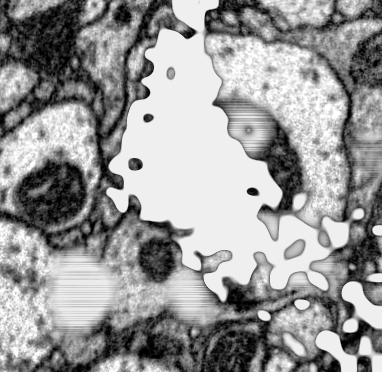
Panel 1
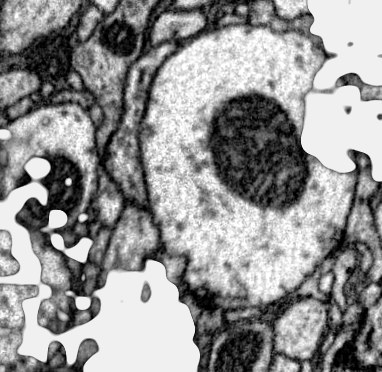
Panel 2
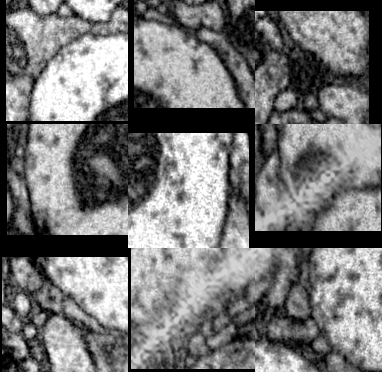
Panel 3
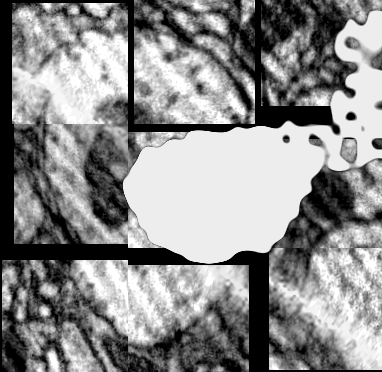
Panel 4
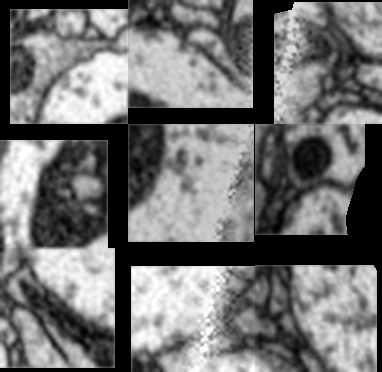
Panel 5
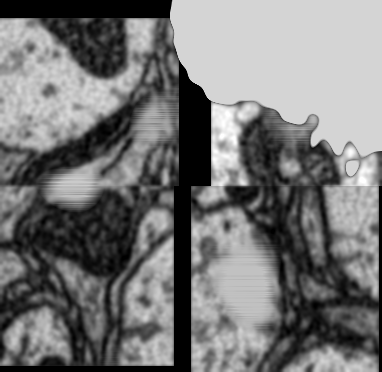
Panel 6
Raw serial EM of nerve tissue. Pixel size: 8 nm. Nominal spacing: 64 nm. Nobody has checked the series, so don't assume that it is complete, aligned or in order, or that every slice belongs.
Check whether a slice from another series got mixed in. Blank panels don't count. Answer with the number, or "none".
none

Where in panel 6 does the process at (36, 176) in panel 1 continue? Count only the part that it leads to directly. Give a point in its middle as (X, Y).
(39, 350)

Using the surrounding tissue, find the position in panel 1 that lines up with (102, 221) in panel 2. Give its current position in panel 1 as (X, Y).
(104, 217)

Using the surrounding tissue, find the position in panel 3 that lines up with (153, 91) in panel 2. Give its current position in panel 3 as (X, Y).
(226, 79)

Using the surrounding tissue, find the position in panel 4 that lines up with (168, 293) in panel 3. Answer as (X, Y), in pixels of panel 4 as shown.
(172, 312)

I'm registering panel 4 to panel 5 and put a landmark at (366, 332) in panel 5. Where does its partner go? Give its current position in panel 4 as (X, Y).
(373, 331)

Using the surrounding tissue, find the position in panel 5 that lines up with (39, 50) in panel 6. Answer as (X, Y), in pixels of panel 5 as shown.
(144, 225)

